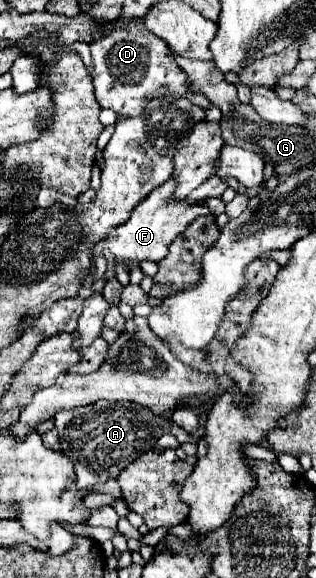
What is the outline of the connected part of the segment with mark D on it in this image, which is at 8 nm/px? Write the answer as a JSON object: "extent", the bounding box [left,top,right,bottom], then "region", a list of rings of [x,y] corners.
{"extent":[90,20,188,116],"region":[[[128,20],[106,36],[92,40],[90,54],[94,60],[92,82],[96,100],[102,108],[110,108],[120,116],[138,116],[154,96],[164,96],[166,92],[184,96],[188,92],[186,74],[170,60],[166,42],[158,40],[158,36],[136,20]]]}

